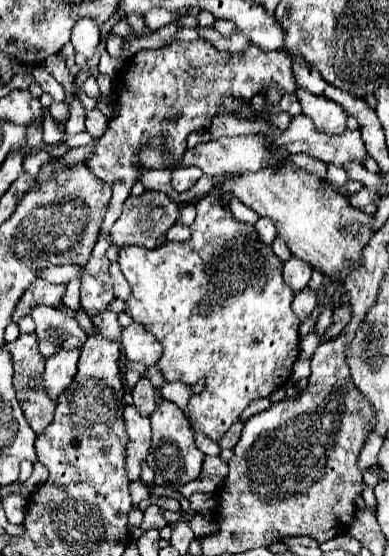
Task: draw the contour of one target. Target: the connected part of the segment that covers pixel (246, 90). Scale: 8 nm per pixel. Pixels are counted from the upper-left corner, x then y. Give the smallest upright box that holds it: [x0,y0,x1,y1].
[81,41,295,317]

